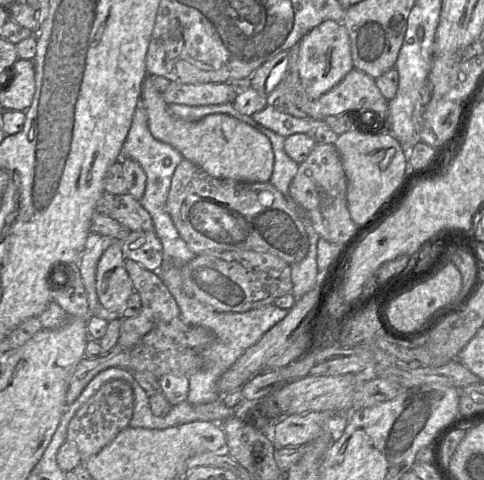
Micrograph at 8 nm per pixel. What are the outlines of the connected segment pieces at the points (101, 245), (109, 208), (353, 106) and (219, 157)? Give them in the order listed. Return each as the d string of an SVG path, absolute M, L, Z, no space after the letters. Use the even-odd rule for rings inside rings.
M91 232L88 237L87 247L80 258L80 272L86 288L89 309L93 316L105 318L109 321L109 315L111 314L107 314L97 295L96 272L101 256L116 241L120 240Z
M104 191L96 210L119 221L130 231L154 231L150 214L131 194L112 194Z
M353 68L331 90L317 100L311 100L309 117L323 121L328 116L367 111L378 113L386 120L388 101L376 86L375 79Z
M147 76L142 84L141 104L144 106L149 129L153 137L167 143L182 156L200 167L210 176L248 183L268 182L274 166L274 152L270 140L250 125L227 114L216 113L198 121L186 121L176 117L169 109Z

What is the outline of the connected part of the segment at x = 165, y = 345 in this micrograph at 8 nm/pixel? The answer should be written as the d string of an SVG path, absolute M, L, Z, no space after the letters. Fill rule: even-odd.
M126 259L125 266L133 282L134 292L137 291L140 294L141 311L135 317L121 317L120 337L110 352L97 358L84 357L78 363L65 396L67 410L78 399L91 380L109 368L116 367L128 371L150 372L158 379L166 374L186 375L188 377L201 366L201 360L194 349L177 344L172 339L162 335L157 328L158 324L166 324L180 316L177 302L160 279L159 274L147 270L131 259Z

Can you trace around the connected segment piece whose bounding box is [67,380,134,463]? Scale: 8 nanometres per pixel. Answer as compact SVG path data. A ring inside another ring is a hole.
M123 380L105 383L74 415L67 429L67 441L73 442L81 463L98 454L115 437L129 427L133 416L134 395L131 386Z

